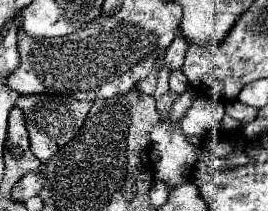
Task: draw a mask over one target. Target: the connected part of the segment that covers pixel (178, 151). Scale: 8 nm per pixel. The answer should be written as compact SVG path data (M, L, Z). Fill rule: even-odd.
M167 119L153 127L151 141L153 149L161 155L161 159L155 163L155 179L169 185L171 191L189 181L191 167L197 159L210 155L224 157L234 149L234 145L226 141L212 143L209 149L191 145L181 135L181 129L171 127Z

